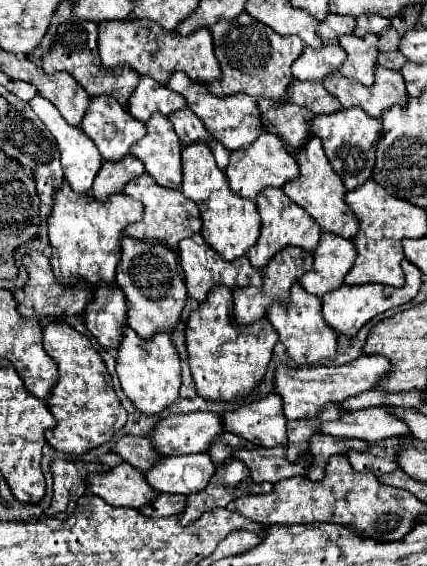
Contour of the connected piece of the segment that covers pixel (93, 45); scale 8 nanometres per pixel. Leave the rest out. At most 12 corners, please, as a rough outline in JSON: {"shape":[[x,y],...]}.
{"shape":[[64,20],[42,68],[68,72],[88,96],[110,94],[122,106],[138,74],[104,68],[98,24]]}

